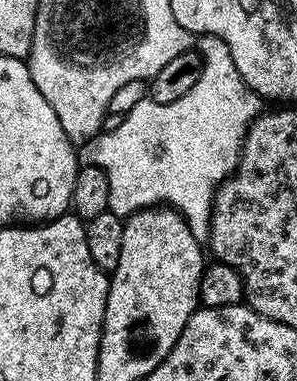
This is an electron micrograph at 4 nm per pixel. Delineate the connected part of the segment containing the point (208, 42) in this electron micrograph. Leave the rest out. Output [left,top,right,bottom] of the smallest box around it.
[79,35,263,241]

